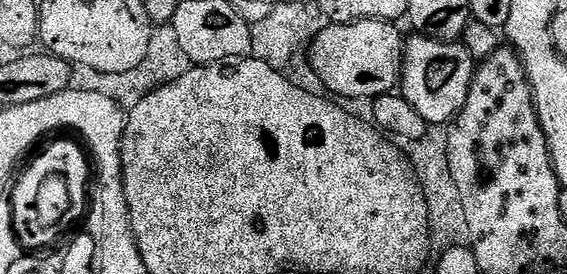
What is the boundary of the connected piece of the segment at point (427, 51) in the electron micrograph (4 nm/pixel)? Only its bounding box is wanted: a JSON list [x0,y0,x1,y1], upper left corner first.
[399,36,478,128]

